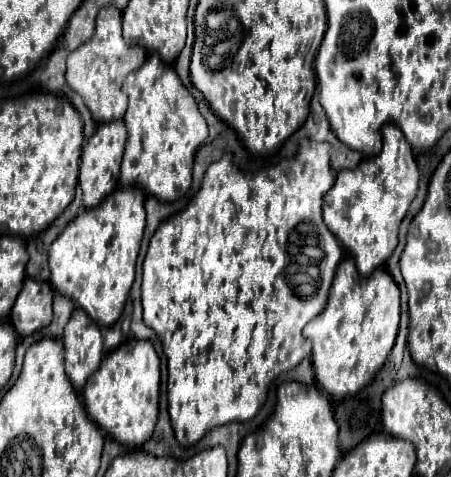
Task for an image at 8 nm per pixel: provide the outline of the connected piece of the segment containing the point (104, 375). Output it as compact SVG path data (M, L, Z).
M128 340L108 354L100 368L88 378L84 388L84 402L88 416L100 428L114 436L120 444L138 448L154 432L158 418L158 388L160 388L160 360L148 340Z

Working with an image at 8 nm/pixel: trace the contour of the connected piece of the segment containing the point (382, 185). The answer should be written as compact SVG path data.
M394 124L382 128L382 150L378 156L362 162L360 168L338 172L334 186L324 196L322 216L336 240L354 254L362 276L370 276L392 256L398 244L398 226L406 216L416 190L418 166L410 144Z

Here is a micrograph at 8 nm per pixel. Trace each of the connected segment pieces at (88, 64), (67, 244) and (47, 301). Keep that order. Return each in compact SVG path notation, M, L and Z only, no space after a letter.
M102 8L96 18L96 30L88 42L68 54L66 82L82 96L96 122L120 120L126 112L126 96L122 92L122 80L128 72L140 68L146 60L146 50L140 46L128 46L122 38L122 14L118 10Z
M138 186L116 188L96 208L80 212L68 222L48 252L52 286L84 308L96 324L114 324L124 310L146 224L144 200L146 194Z
M34 278L24 280L24 288L12 308L12 324L20 338L52 322L52 286Z

